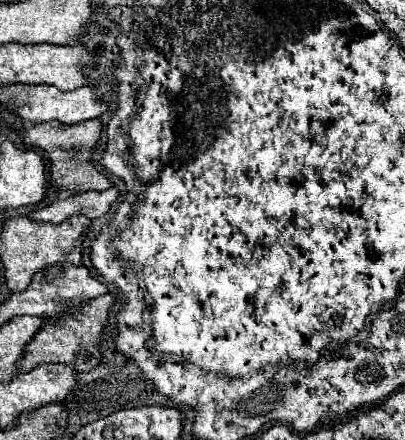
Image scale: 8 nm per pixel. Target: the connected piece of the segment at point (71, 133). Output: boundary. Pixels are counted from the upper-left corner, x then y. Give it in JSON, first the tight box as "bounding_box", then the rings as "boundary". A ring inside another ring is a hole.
{"bounding_box":[24,120,112,192],"boundary":[[[50,120],[50,122],[40,122],[28,128],[24,134],[24,144],[28,148],[40,148],[46,154],[50,162],[50,182],[54,188],[62,188],[68,192],[106,190],[112,186],[112,182],[98,170],[92,170],[92,164],[90,164],[92,148],[100,138],[100,130],[102,130],[100,120],[84,120],[72,126],[62,124],[58,120]]]}

